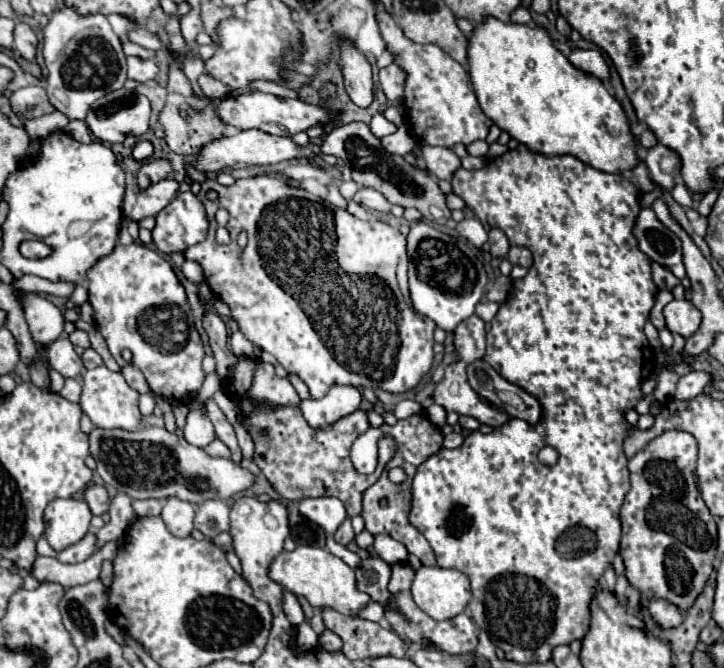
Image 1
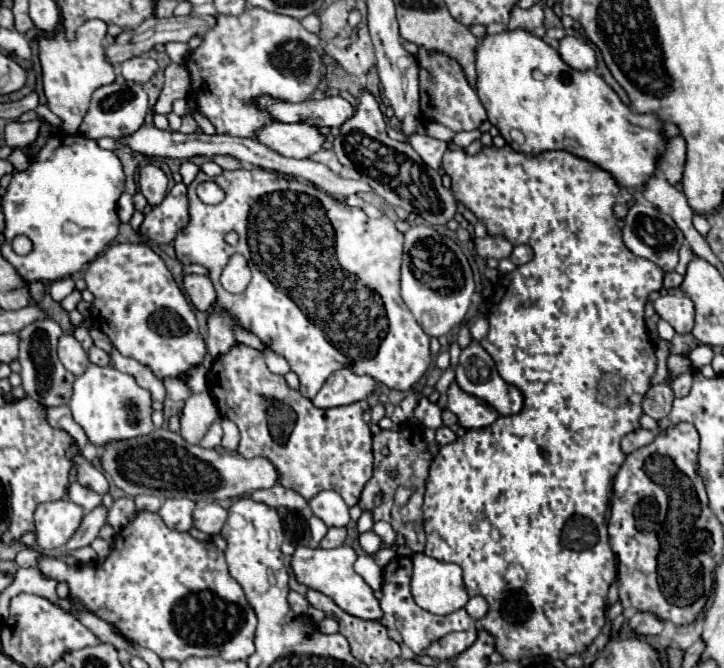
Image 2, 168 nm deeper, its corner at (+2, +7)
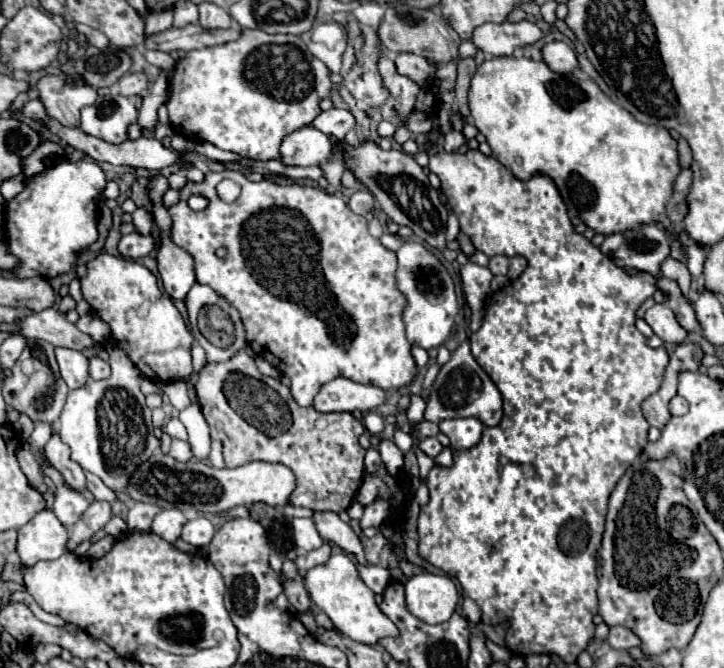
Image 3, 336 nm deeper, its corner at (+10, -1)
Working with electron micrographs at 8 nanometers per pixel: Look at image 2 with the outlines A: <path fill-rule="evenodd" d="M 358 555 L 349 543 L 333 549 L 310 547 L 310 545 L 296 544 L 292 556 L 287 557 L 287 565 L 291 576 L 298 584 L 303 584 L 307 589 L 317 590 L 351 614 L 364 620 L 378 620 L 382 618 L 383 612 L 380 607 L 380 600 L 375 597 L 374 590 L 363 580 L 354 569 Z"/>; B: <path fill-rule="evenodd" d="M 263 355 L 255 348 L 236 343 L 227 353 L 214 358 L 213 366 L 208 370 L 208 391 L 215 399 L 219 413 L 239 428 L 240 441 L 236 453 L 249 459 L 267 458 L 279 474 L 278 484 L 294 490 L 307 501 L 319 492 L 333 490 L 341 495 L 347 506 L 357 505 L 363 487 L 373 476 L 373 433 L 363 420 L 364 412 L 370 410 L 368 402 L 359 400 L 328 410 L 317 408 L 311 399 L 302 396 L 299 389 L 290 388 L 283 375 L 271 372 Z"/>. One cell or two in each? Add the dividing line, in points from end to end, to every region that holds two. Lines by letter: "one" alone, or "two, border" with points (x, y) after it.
A: one
B: one

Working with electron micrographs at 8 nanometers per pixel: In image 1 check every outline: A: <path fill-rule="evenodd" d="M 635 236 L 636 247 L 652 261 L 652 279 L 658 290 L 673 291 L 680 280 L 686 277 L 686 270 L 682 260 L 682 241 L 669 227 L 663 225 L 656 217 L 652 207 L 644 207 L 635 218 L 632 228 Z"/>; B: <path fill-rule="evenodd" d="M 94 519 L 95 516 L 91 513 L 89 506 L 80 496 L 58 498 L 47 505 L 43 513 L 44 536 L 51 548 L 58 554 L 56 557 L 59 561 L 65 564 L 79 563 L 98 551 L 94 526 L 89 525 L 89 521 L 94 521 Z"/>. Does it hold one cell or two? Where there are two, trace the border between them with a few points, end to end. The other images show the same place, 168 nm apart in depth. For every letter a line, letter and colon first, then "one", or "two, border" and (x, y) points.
A: two, border (652, 262), (664, 266), (680, 279)
B: two, border (92, 529), (79, 540), (57, 553)

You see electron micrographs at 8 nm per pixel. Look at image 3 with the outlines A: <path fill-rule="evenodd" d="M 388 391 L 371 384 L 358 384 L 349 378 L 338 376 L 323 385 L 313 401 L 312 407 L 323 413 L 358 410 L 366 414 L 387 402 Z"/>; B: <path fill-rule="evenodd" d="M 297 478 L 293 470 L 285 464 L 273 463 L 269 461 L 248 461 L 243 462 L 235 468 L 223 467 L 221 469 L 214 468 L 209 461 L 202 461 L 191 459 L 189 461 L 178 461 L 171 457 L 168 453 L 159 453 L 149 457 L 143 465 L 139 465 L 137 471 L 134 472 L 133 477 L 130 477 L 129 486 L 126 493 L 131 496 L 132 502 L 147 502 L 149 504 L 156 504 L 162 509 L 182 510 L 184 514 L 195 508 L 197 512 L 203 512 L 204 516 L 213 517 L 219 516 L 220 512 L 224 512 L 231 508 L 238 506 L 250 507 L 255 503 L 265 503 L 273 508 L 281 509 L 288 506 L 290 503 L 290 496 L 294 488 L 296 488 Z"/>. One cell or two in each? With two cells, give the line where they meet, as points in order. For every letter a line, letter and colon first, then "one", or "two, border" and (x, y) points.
A: one
B: one

